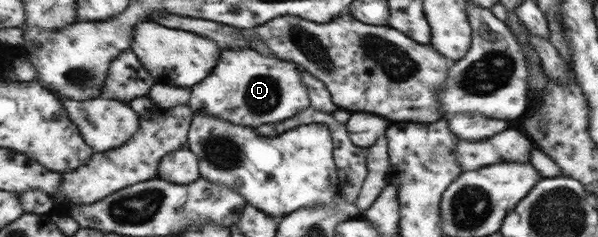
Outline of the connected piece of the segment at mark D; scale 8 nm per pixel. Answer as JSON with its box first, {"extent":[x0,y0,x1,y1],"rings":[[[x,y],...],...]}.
{"extent":[188,47,312,127],"rings":[[[250,47],[246,50],[223,50],[211,75],[192,88],[192,98],[188,104],[194,113],[213,115],[249,127],[289,120],[312,106],[309,90],[294,62],[281,60],[279,57],[267,57]]]}

